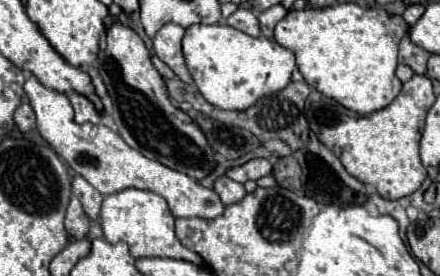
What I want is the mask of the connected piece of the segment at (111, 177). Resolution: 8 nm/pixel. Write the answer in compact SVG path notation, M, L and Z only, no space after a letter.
M29 76L23 88L37 114L39 134L73 168L75 174L83 176L103 196L115 194L125 188L141 188L163 196L175 218L193 218L193 216L215 218L223 214L223 204L211 188L203 188L197 180L189 178L187 174L145 158L139 150L127 146L125 140L105 124L89 124L89 122L77 124L73 120L73 108L67 94L45 88L35 76Z

